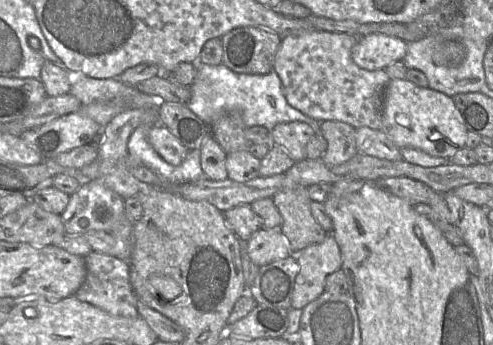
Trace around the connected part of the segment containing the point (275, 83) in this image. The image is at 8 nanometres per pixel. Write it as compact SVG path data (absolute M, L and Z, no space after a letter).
M199 62L196 63L196 69L196 78L189 86L191 99L185 106L206 125L210 126L226 112L239 110L247 128L263 126L271 131L277 124L299 121L319 131L321 122L308 117L287 102L276 72L264 75L240 74L222 64L214 66Z

